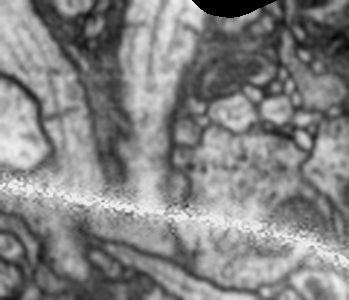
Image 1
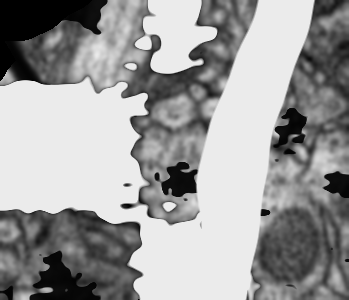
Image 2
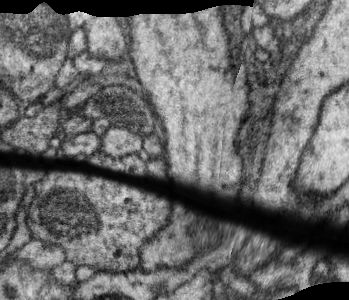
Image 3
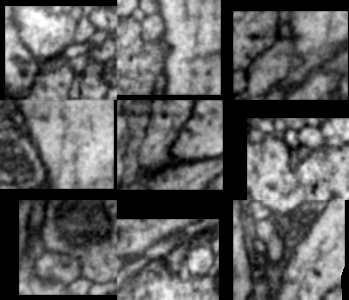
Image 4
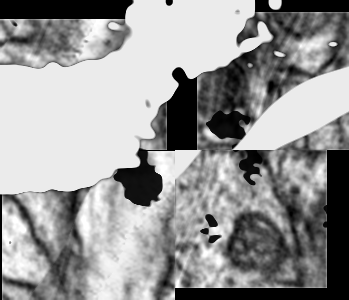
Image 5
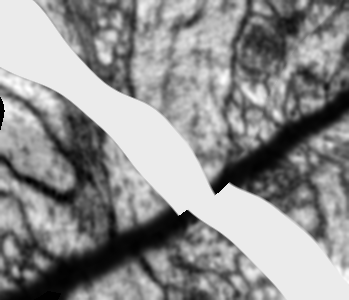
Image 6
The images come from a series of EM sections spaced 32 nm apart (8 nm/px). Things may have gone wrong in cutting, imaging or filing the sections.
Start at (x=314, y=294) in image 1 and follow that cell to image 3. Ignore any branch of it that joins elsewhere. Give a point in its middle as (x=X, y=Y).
(x=38, y=253)

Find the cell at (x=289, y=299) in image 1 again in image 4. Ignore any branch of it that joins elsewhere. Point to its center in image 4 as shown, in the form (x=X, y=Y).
(x=80, y=289)

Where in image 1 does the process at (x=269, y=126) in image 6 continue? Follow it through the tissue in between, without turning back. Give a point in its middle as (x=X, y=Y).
(x=276, y=108)

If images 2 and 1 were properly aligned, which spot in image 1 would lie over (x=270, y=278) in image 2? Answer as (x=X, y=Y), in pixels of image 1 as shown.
(x=254, y=253)

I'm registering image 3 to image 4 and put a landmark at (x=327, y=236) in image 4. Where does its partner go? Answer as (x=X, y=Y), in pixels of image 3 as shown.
(x=329, y=40)

